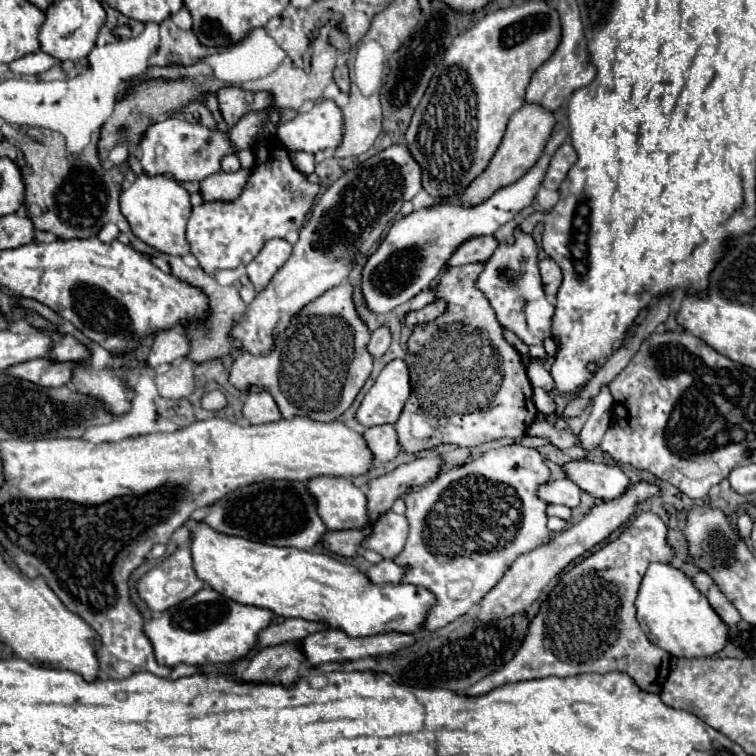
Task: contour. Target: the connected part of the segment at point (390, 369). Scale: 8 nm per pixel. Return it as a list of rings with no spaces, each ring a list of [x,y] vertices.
[[[397,358],[381,370],[375,384],[365,394],[355,418],[367,428],[377,424],[395,424],[409,394],[411,394],[409,368],[405,360]]]

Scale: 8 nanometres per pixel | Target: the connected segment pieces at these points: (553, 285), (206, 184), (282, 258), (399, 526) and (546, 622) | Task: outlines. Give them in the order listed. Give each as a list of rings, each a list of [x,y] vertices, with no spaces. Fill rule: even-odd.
[[[545,258],[539,262],[539,268],[541,268],[541,280],[543,280],[543,288],[545,288],[545,294],[549,298],[553,298],[561,286],[561,268],[551,260],[551,258]]]
[[[243,168],[237,172],[217,172],[201,180],[201,196],[205,202],[211,202],[213,198],[229,200],[239,196],[245,182],[247,182],[247,170]]]
[[[269,240],[263,250],[245,266],[247,276],[257,292],[261,292],[273,274],[287,262],[291,256],[291,244],[287,240]]]
[[[389,510],[373,524],[373,534],[363,542],[363,548],[379,552],[383,558],[395,558],[405,546],[407,532],[407,518]]]
[[[643,512],[613,542],[593,552],[561,576],[551,594],[543,600],[521,650],[501,670],[475,682],[467,694],[481,696],[497,686],[545,676],[575,676],[583,672],[605,674],[611,670],[627,672],[641,690],[659,694],[669,676],[669,654],[651,644],[637,622],[635,598],[641,578],[651,562],[673,562],[673,548],[667,542],[667,528],[657,514]],[[591,576],[593,584],[575,584],[577,578]]]

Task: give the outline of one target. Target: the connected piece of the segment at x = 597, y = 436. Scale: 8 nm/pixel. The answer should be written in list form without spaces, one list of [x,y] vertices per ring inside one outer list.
[[[603,388],[593,402],[593,410],[587,424],[583,426],[579,434],[581,446],[585,450],[593,450],[599,446],[605,430],[611,424],[611,412],[613,412],[613,396],[609,394],[609,388]]]

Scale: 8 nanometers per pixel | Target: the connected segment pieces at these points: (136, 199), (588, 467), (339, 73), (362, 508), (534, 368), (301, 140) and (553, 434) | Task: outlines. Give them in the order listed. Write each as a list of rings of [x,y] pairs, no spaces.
[[[139,172],[135,174],[131,186],[121,192],[119,200],[121,200],[121,212],[139,240],[165,254],[173,256],[189,254],[189,244],[185,240],[185,226],[191,214],[189,192],[171,174],[149,176],[145,172]]]
[[[571,460],[561,466],[567,480],[577,484],[583,492],[597,500],[613,500],[625,492],[631,480],[623,474],[617,464],[591,462],[591,460]]]
[[[335,68],[333,76],[335,76],[337,86],[339,86],[343,92],[349,92],[349,68]]]
[[[311,478],[307,490],[317,498],[317,514],[327,530],[363,528],[367,524],[365,494],[347,478]]]
[[[539,358],[531,360],[531,384],[539,386],[539,388],[543,388],[547,392],[553,388],[553,378],[551,378],[549,370],[545,368],[543,360],[539,360]]]
[[[319,100],[311,112],[299,112],[293,120],[279,124],[277,136],[283,142],[283,146],[291,152],[303,150],[303,152],[315,154],[319,150],[341,144],[341,126],[343,126],[343,118],[341,118],[341,110],[337,108],[337,104],[333,100]]]
[[[547,426],[545,432],[547,432],[547,438],[551,440],[551,444],[555,444],[557,448],[569,448],[575,444],[575,436],[565,430],[557,430],[555,426]]]

